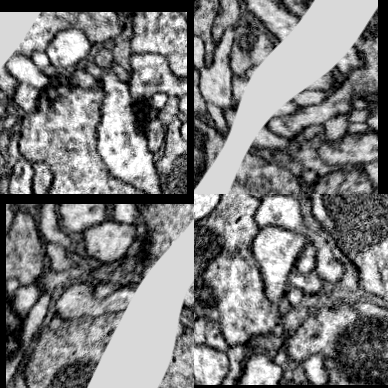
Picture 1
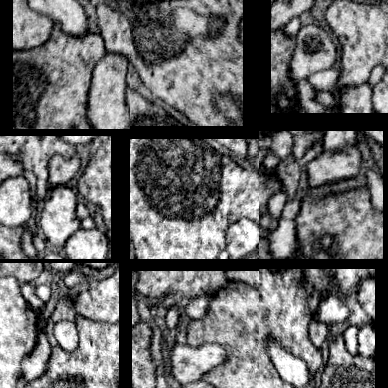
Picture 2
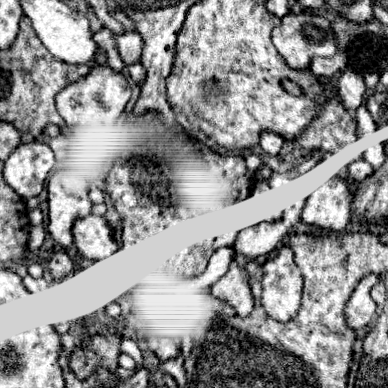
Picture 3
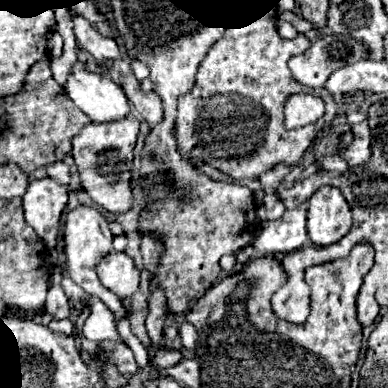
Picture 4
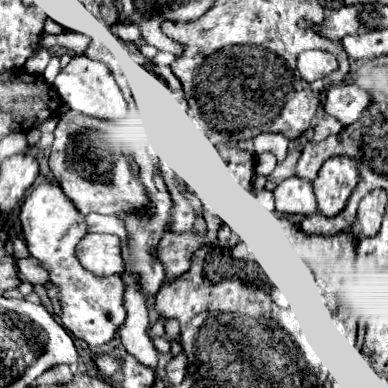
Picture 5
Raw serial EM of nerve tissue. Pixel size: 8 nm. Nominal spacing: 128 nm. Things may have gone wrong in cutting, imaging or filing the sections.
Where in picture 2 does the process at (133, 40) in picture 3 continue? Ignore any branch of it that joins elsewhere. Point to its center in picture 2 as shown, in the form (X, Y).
(118, 35)

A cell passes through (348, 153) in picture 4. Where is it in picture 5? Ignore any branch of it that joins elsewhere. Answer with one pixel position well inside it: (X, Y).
(344, 102)

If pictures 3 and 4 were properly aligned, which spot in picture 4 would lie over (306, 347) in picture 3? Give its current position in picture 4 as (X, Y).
(312, 352)

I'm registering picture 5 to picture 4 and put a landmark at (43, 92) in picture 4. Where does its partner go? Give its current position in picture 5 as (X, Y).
(27, 75)

